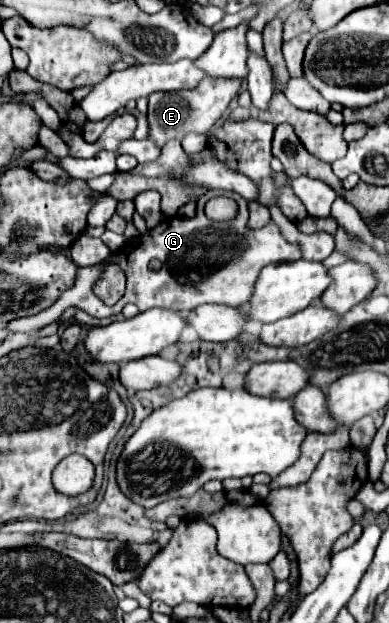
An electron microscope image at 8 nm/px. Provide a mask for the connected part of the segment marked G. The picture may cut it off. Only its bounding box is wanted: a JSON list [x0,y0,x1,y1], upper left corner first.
[25,191,301,331]

